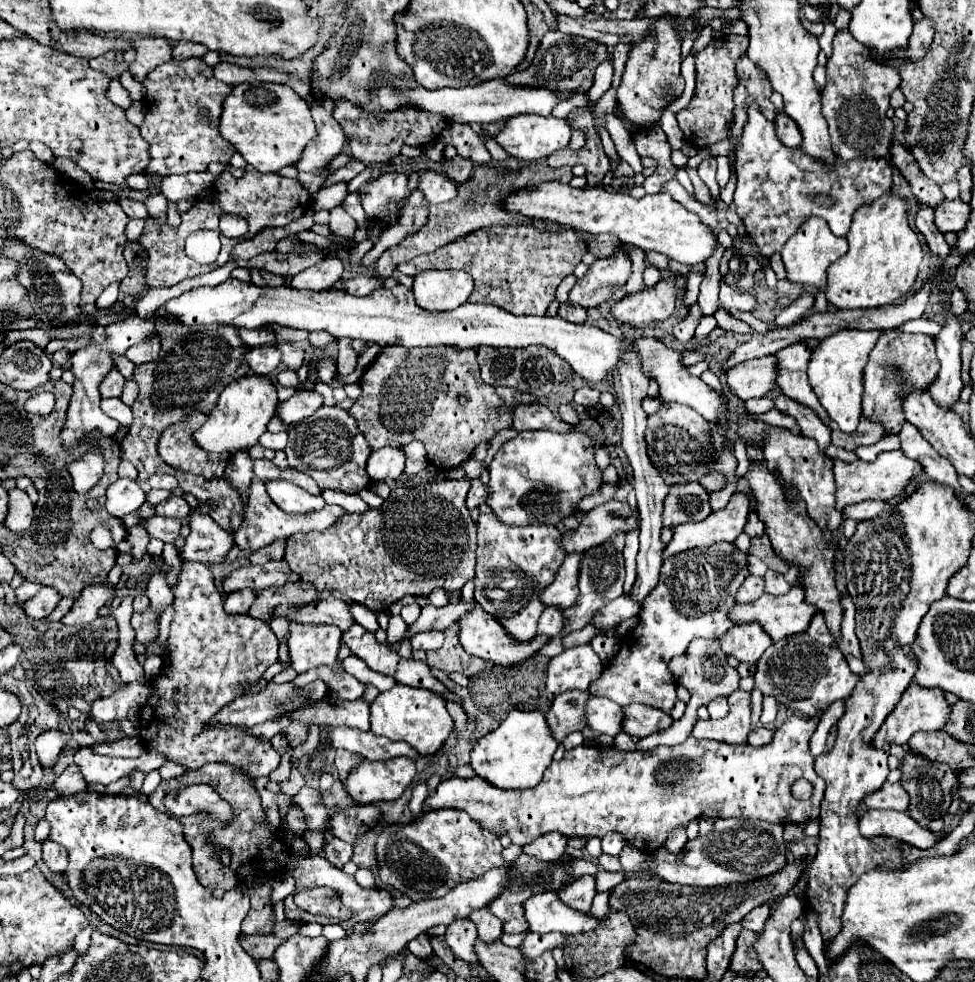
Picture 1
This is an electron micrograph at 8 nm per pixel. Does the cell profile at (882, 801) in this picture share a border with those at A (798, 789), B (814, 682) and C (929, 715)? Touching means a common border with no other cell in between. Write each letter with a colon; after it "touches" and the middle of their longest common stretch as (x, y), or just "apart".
A: apart
B: apart
C: apart

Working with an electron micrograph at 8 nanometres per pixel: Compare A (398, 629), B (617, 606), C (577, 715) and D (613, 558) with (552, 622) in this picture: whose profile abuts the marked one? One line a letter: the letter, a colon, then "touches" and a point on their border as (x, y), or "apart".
A: apart
B: apart
C: apart
D: touches (564, 621)

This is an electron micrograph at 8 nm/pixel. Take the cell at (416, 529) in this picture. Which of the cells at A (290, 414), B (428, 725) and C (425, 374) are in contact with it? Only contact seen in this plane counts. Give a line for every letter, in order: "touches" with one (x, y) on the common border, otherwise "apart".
A: apart
B: apart
C: touches (452, 468)

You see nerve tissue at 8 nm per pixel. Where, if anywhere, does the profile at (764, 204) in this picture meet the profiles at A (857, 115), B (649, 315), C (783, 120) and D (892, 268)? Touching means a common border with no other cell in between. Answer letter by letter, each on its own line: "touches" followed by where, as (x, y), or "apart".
A: touches (859, 157)
B: apart
C: touches (781, 140)
D: touches (862, 206)

